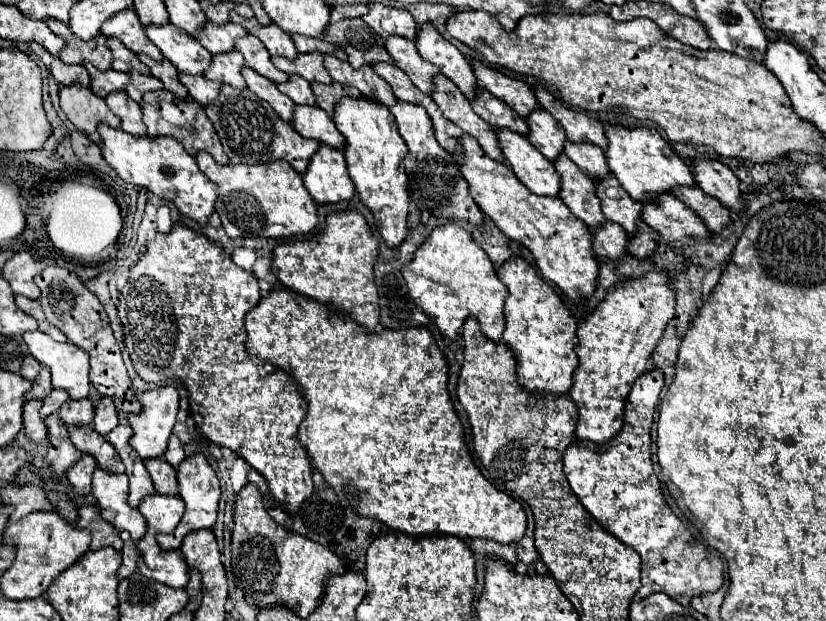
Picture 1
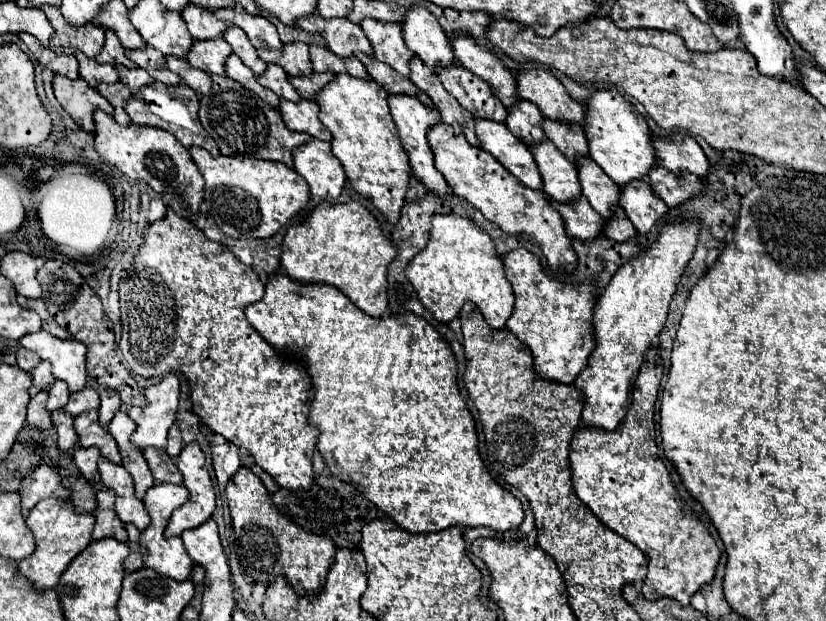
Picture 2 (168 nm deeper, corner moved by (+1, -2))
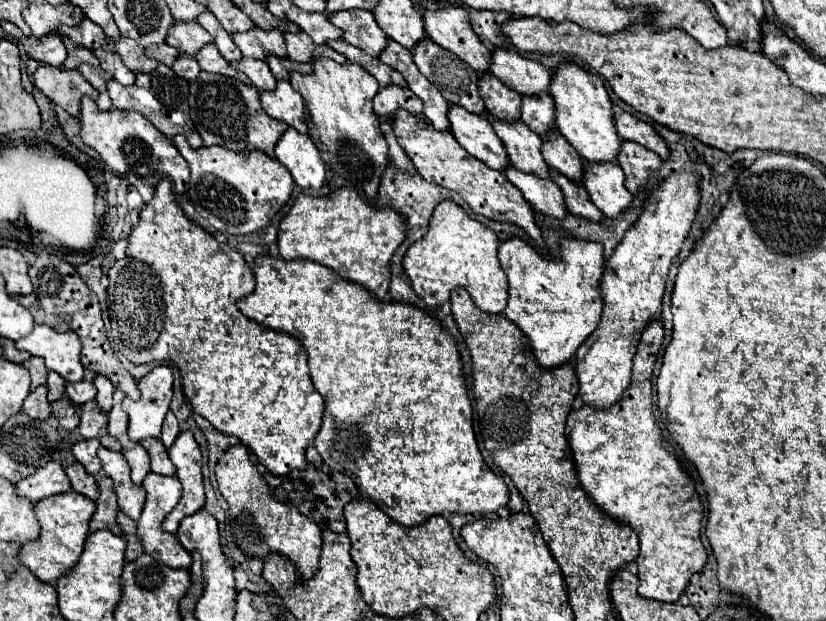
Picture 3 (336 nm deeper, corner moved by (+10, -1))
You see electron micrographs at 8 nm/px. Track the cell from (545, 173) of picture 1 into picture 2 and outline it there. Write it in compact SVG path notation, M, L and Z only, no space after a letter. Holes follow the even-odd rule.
M475 117L475 133L483 151L491 153L511 175L531 189L541 189L541 175L529 149L503 123Z

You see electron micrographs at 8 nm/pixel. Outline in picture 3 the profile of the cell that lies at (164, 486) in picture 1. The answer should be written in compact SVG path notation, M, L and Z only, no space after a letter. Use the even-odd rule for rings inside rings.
M158 438L142 440L140 444L150 454L150 466L152 466L152 472L154 474L162 474L162 476L174 476L176 474L176 468L172 464L172 460L168 458L168 452L166 452L164 444Z

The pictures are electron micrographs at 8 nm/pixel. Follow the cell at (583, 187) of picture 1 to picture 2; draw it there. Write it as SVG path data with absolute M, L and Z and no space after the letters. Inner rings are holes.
M541 141L537 145L529 147L537 169L543 179L543 191L559 201L559 203L569 203L573 197L581 195L579 179L575 165L565 159L565 155L549 141Z

